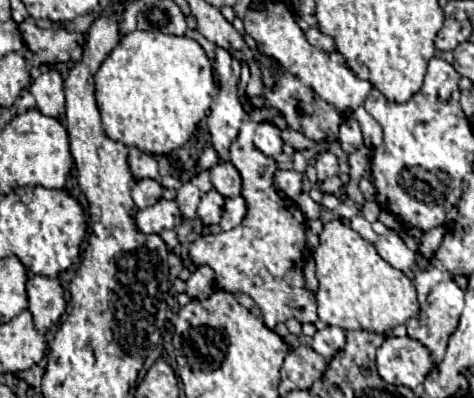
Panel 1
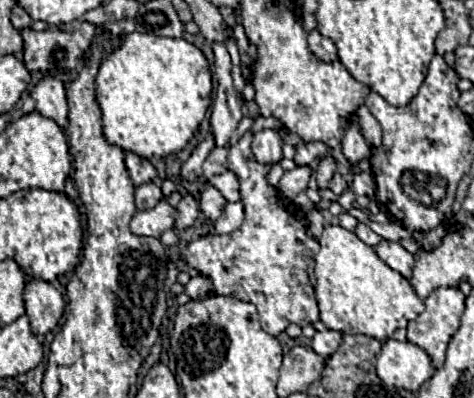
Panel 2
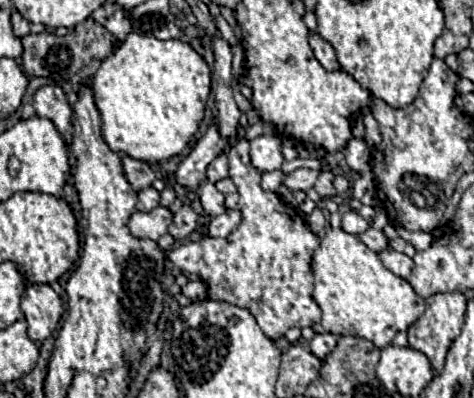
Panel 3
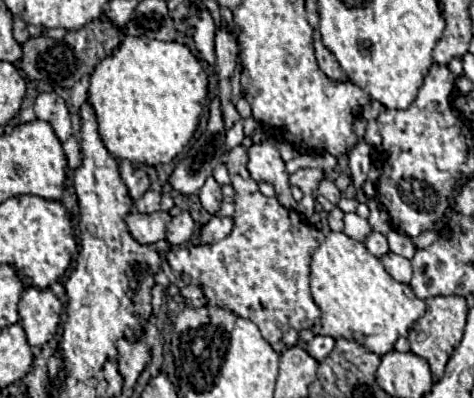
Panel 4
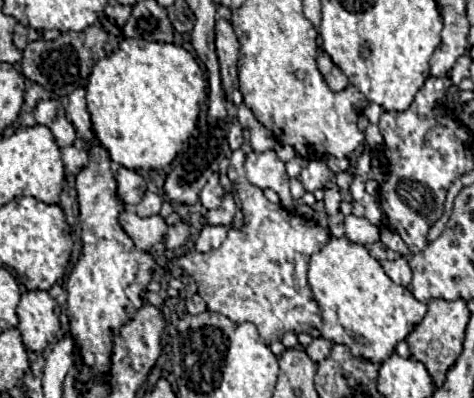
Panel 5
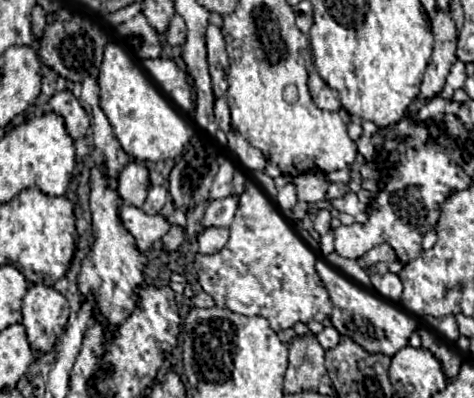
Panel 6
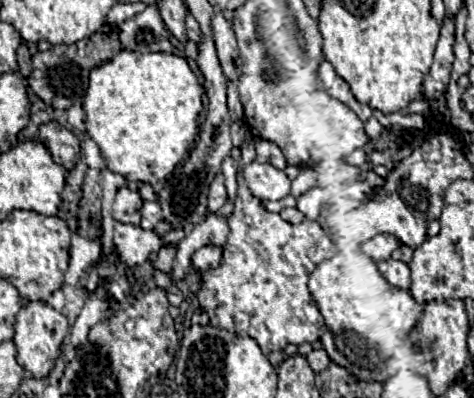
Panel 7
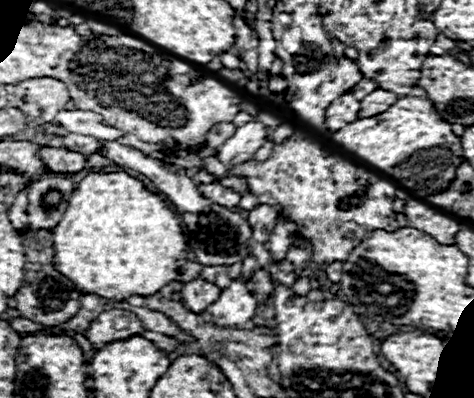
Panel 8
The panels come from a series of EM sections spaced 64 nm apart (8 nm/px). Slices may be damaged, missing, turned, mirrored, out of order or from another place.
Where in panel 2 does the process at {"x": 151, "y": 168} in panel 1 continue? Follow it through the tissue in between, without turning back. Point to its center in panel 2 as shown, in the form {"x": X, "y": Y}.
{"x": 141, "y": 171}

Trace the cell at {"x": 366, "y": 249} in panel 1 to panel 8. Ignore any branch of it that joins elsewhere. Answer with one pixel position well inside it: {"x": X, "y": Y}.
{"x": 407, "y": 144}

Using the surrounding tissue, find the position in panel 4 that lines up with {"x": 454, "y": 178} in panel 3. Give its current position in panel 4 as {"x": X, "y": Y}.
{"x": 454, "y": 178}

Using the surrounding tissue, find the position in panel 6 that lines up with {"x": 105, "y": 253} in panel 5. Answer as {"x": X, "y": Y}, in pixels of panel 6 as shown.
{"x": 110, "y": 247}

